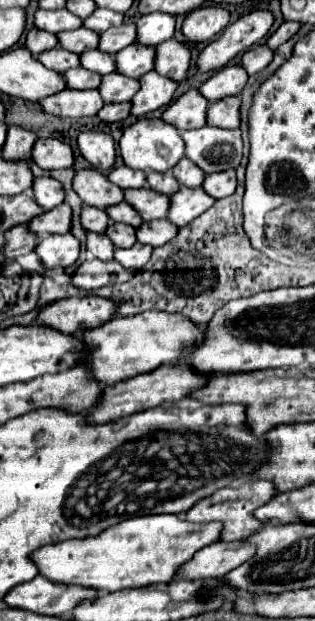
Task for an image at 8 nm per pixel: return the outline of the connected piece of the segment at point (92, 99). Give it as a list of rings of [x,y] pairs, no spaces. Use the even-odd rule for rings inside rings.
[[[63,90],[59,94],[47,96],[47,100],[39,102],[47,114],[55,114],[61,118],[83,118],[83,116],[97,116],[103,108],[103,98],[99,90]]]

